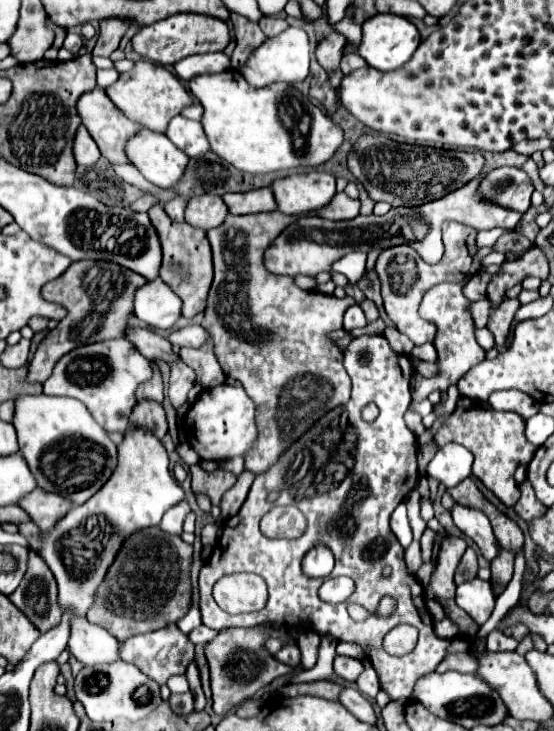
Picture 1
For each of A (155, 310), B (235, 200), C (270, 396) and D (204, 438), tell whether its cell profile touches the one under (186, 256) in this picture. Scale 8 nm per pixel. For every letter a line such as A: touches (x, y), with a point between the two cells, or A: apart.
A: touches (175, 294)
B: apart
C: touches (212, 269)
D: apart

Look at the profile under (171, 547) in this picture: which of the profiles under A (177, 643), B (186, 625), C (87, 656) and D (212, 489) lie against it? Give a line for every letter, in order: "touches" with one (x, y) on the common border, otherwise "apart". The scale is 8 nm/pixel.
A: touches (147, 632)
B: touches (185, 613)
C: touches (103, 628)
D: apart

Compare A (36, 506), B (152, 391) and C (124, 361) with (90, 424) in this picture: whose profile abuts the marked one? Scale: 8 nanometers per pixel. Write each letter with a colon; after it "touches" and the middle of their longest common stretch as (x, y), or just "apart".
A: touches (57, 494)
B: apart
C: touches (83, 404)

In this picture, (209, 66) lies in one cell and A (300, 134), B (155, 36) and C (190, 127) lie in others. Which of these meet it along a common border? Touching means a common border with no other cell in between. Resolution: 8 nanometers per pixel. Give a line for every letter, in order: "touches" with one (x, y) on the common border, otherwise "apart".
A: touches (208, 73)
B: touches (196, 54)
C: apart

